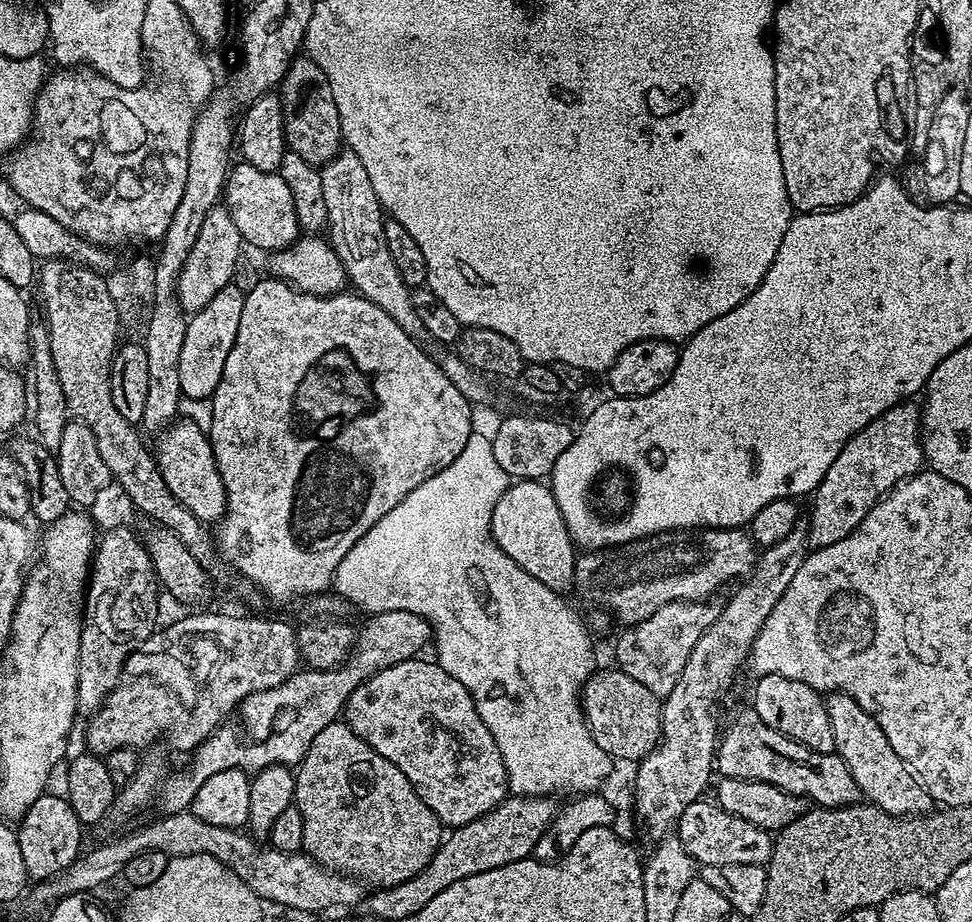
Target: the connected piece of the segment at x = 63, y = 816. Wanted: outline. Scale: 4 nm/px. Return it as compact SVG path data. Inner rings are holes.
M63 795L39 796L34 806L30 806L30 810L26 810L26 814L20 817L15 831L28 875L37 881L46 880L49 876L57 876L59 872L71 866L77 856L81 855L82 825L74 814L70 802Z

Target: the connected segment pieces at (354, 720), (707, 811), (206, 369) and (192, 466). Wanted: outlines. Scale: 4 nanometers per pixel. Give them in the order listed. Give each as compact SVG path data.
M413 658L406 662L398 662L398 666L390 666L383 668L380 672L375 672L371 678L363 680L352 691L347 702L344 703L342 716L354 730L354 734L358 734L358 738L362 738L374 751L382 754L382 758L394 762L394 766L398 766L398 770L402 770L402 774L406 774L406 778L414 786L418 798L422 798L422 802L426 802L426 806L430 806L430 810L434 810L441 825L447 826L449 829L461 828L466 822L479 820L482 814L486 814L498 807L499 804L504 803L509 795L506 766L502 766L502 754L498 754L496 736L490 734L486 722L482 722L474 698L470 698L470 690L466 690L466 686L462 686L462 682L458 682L458 678L450 678L450 674L446 674L446 670L442 670L439 662L431 663L427 664L424 658Z
M708 798L695 800L682 814L678 825L678 838L697 865L713 864L763 864L767 865L772 856L773 833L738 818Z
M233 282L218 290L202 310L189 317L180 354L180 384L187 399L209 399L221 381L222 370L237 338L239 319L242 318L245 305L245 289L238 284Z
M182 419L169 424L155 437L156 464L170 494L178 498L178 502L182 502L186 510L190 510L199 520L219 521L228 507L228 499L224 483L218 474L218 466L214 462L212 444L208 440L207 431L201 425L199 428L194 421Z

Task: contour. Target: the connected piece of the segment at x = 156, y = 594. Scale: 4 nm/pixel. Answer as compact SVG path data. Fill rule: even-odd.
M128 526L107 529L99 537L92 557L82 609L76 695L76 707L81 713L97 712L104 705L114 686L118 686L128 655L147 645L144 643L151 638L160 616L160 596L162 588L144 541Z

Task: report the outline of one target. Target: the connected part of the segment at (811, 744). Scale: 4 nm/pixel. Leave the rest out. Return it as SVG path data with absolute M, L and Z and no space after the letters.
M766 674L755 681L751 707L778 734L814 750L818 754L835 752L834 730L830 730L830 714L825 697L815 692L806 682L794 682L794 678L782 678L782 674Z

